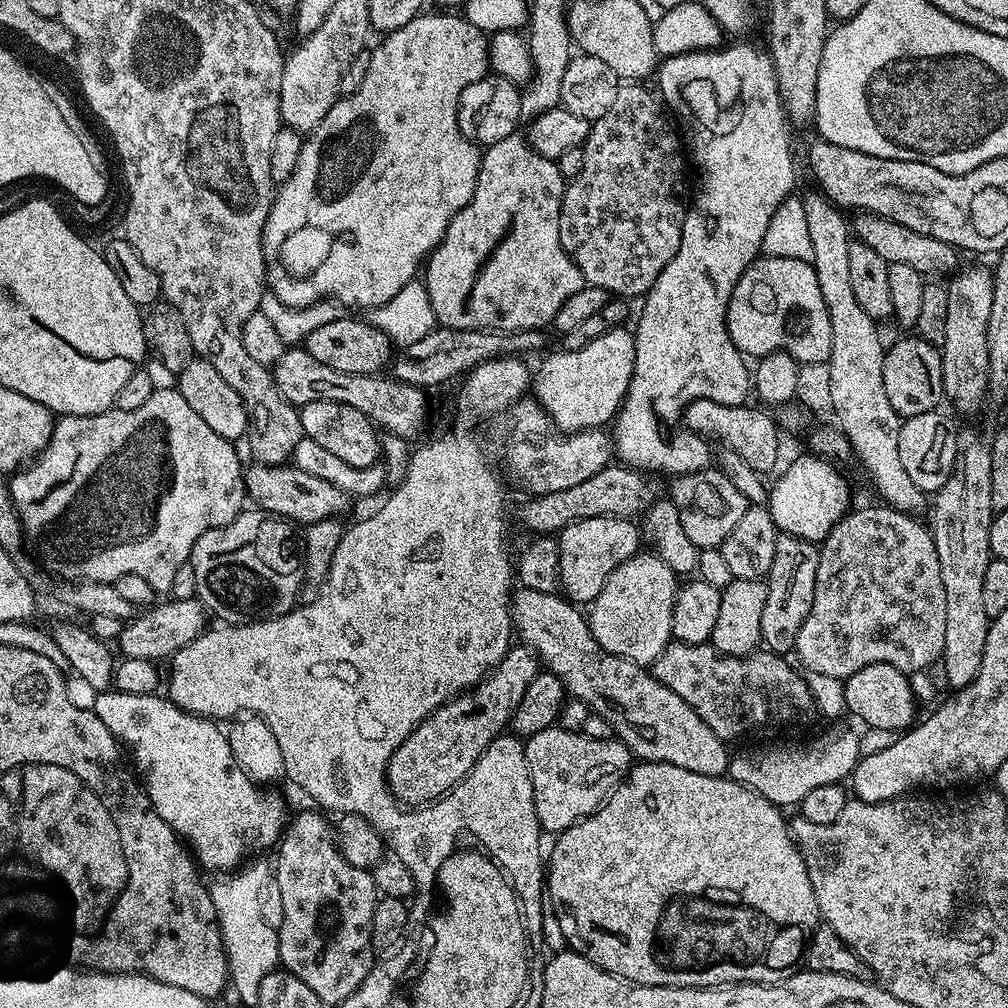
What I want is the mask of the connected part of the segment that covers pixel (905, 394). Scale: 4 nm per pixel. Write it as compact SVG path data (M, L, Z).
M919 335L905 336L908 336L905 340L887 345L882 366L882 386L886 386L886 398L890 398L890 406L894 406L901 418L935 412L945 399L941 349L921 340Z

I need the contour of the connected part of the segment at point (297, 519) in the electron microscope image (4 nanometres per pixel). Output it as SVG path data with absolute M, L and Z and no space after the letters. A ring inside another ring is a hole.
M249 463L243 469L244 487L249 501L252 500L261 512L271 512L273 516L282 516L297 525L313 524L319 520L343 517L348 508L350 496L332 485L330 481L304 473L295 466L271 466L269 464Z

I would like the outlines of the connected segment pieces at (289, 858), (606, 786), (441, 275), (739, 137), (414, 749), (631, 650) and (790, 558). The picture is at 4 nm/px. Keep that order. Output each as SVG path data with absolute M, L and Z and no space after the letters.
M300 812L291 817L285 827L275 849L274 882L278 886L278 894L282 894L282 914L280 937L280 961L285 969L293 972L325 1006L339 1006L370 974L374 963L372 950L372 919L376 913L378 893L372 881L371 871L352 866L340 853L340 845L336 842L333 821L327 820L325 813Z
M559 726L548 727L540 733L527 737L524 753L534 786L536 813L540 819L540 826L545 833L552 832L551 834L563 832L577 820L582 820L591 812L596 811L611 796L612 791L621 784L634 764L632 752L619 738L595 740L582 732L568 732Z
M517 134L510 138L502 138L502 142L489 144L483 149L480 157L480 169L478 170L478 182L474 186L474 194L470 202L450 222L442 242L432 252L426 261L426 267L422 272L422 283L428 291L430 306L436 315L437 325L446 328L455 328L458 331L490 331L494 333L514 333L522 331L534 331L547 329L553 323L558 310L571 295L577 294L580 288L585 287L584 275L578 270L578 266L568 255L560 241L558 234L558 218L560 207L564 197L566 181L563 174L558 170L555 160L542 158L528 145L523 135Z
M725 43L723 46L718 48L712 48L712 49L706 49L704 51L697 51L697 52L690 52L690 53L680 53L677 56L666 56L663 57L659 61L658 64L658 77L660 76L660 92L659 95L662 97L663 103L667 105L669 109L673 113L674 111L677 112L678 115L680 115L680 120L682 123L685 124L686 127L688 127L688 132L690 135L692 135L692 156L690 152L690 160L692 163L692 160L694 163L696 163L696 172L698 175L700 175L700 185L696 188L696 197L691 197L690 200L690 207L685 211L684 213L684 225L682 226L682 242L678 246L678 254L674 254L674 258L670 258L670 262L666 262L666 266L662 270L662 274L658 274L658 278L654 282L654 286L651 290L643 297L642 303L644 305L640 308L640 317L636 320L636 328L634 327L634 335L636 337L636 341L634 342L634 350L636 353L634 354L634 370L632 371L632 377L630 378L630 386L628 387L627 394L624 395L624 402L620 405L619 412L616 413L614 417L614 425L616 424L616 432L614 431L614 452L617 457L620 456L625 465L629 468L635 468L645 474L656 474L652 472L672 472L671 474L687 474L690 472L699 472L701 471L702 466L707 465L704 464L708 460L708 448L706 445L703 444L705 441L703 439L700 439L699 437L686 434L685 437L682 436L672 436L672 431L675 430L676 424L677 428L678 425L681 423L682 420L682 413L685 408L688 407L688 405L693 404L696 400L709 400L710 402L714 402L715 404L721 404L722 406L741 406L745 403L744 400L750 393L753 391L754 388L754 376L753 373L750 371L750 364L747 359L739 352L737 351L736 347L734 346L732 339L728 336L728 303L730 302L730 294L734 294L734 286L738 282L738 278L742 278L742 274L745 272L749 266L753 264L756 259L758 259L758 250L763 249L764 247L764 239L766 238L766 226L770 226L770 218L774 218L774 214L778 210L778 206L783 202L784 200L787 200L789 196L793 195L794 189L792 188L796 184L796 160L794 157L792 157L792 132L794 132L793 125L788 123L788 115L786 114L786 110L782 106L782 98L780 97L780 91L778 90L778 82L776 81L776 75L774 74L774 66L772 65L772 57L768 55L767 51L763 47L755 48L752 44L729 44Z
M513 646L499 666L493 668L474 688L467 689L458 696L453 696L438 710L429 714L419 726L411 732L394 750L388 760L388 789L395 794L396 799L404 806L416 806L418 801L425 800L433 794L449 792L460 780L467 776L469 770L478 762L478 758L497 736L509 727L515 708L522 702L530 682L542 671L541 661L535 652L527 646Z
M644 550L622 562L608 578L602 587L602 592L590 603L586 612L586 619L594 638L607 652L626 656L629 660L641 666L651 666L666 650L666 646L673 639L672 615L674 602L678 591L678 573L662 558L651 551Z
M781 534L774 546L774 566L770 566L766 583L766 606L762 609L760 639L769 652L788 654L796 647L798 630L814 606L814 586L818 578L820 549L811 540Z

